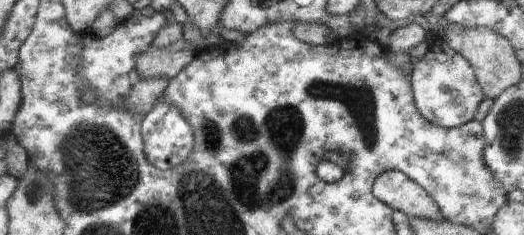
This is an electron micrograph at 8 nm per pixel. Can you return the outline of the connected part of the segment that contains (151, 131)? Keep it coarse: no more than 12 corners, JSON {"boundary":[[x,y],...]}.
{"boundary":[[159,100],[141,120],[144,152],[160,170],[186,161],[194,129]]}

